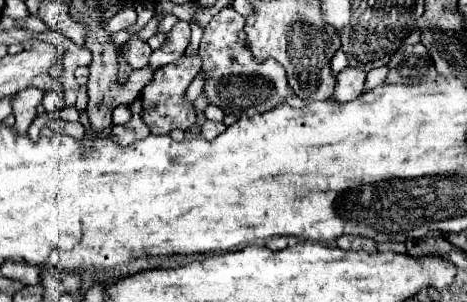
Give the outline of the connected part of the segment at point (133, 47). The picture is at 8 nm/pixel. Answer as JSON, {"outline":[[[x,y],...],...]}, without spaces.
{"outline":[[[133,33],[123,45],[121,45],[121,53],[125,57],[125,61],[139,69],[145,67],[149,63],[149,55],[151,55],[151,47],[147,45],[147,41],[143,41],[137,33]]]}

